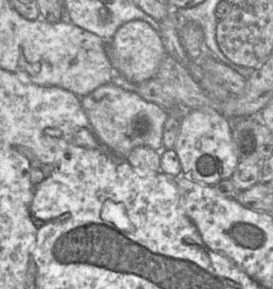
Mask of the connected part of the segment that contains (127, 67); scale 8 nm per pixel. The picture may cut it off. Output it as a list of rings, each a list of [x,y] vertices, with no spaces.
[[[131,20],[121,25],[110,41],[105,41],[105,52],[113,71],[129,82],[139,84],[155,76],[167,55],[160,34],[143,20]]]

